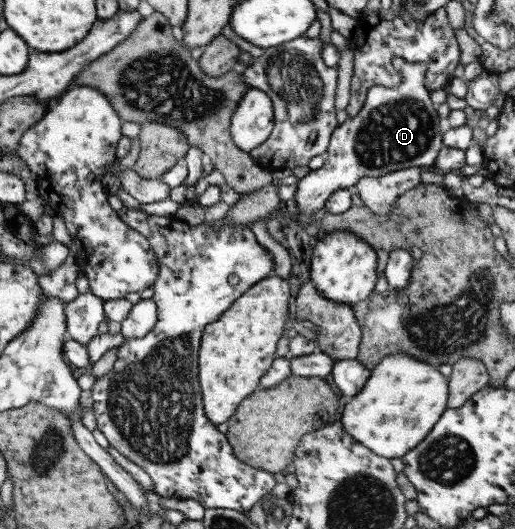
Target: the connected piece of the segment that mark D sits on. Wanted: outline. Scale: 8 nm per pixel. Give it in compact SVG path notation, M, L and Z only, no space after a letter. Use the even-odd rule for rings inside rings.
M403 58L393 59L391 63L403 75L401 84L395 89L382 85L368 88L357 116L348 117L335 128L323 166L311 170L296 183L295 204L305 216L313 216L317 210L324 208L327 199L336 190L352 191L361 177L379 176L413 167L433 169L443 144L439 132L438 105L431 101L430 91L424 82L427 65L411 63Z

